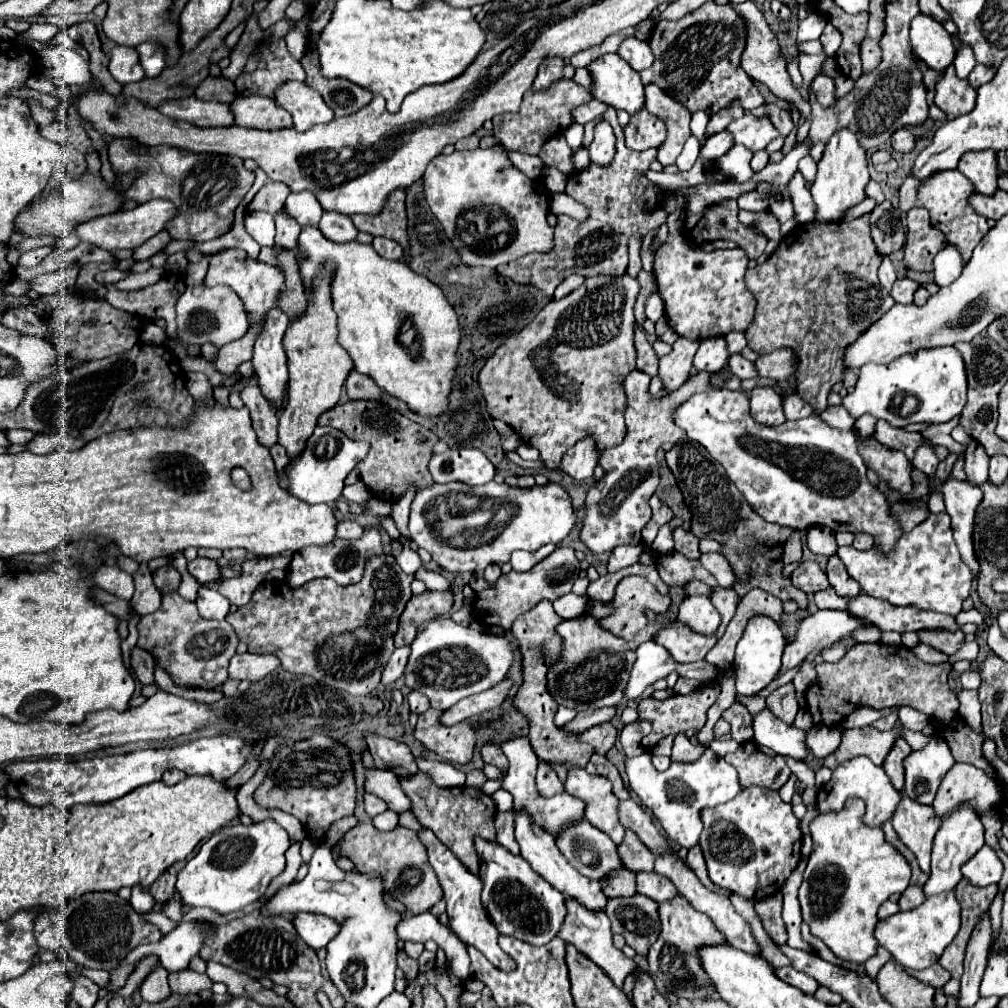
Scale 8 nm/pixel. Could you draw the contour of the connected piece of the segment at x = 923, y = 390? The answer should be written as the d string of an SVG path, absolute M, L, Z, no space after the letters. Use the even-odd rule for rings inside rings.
M939 346L931 350L919 350L913 354L903 354L889 364L865 364L859 370L859 380L843 398L843 406L855 416L873 414L875 418L887 420L891 426L907 424L941 424L949 422L961 414L967 402L967 376L965 364L953 346ZM907 396L915 396L919 406L913 414L901 416L899 408Z

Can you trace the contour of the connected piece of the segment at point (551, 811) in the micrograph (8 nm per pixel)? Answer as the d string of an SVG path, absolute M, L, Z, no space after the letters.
M515 738L515 740L509 740L509 742L503 742L501 744L501 750L505 752L505 756L509 758L509 772L507 772L507 778L498 783L496 780L487 780L483 785L482 790L486 794L493 794L500 788L505 788L511 796L513 796L513 812L519 814L519 812L525 812L525 814L531 814L531 820L535 824L539 824L539 828L547 830L551 836L559 836L559 830L583 820L583 800L579 800L577 796L571 796L571 794L559 794L559 796L551 796L551 798L543 798L537 788L535 788L535 770L537 770L537 756L529 744L527 738Z

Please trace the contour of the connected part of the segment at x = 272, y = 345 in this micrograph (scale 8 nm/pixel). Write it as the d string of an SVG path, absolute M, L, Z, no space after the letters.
M273 308L267 316L265 328L259 334L253 350L253 368L257 384L269 404L279 410L283 392L287 390L287 356L283 350L283 334L289 326L289 316L281 308Z

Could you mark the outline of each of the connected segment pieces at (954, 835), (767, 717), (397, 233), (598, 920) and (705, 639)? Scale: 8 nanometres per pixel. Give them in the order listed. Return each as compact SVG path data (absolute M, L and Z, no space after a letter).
M957 808L955 812L951 812L949 816L943 818L943 824L939 828L939 832L935 834L935 844L933 844L933 856L931 856L931 876L925 882L923 890L925 896L935 896L941 892L951 892L959 880L963 878L961 874L961 866L979 852L979 848L985 844L983 840L983 824L979 820L979 814L973 808Z
M763 710L753 720L753 728L755 728L755 742L771 748L781 756L805 760L811 754L805 742L805 732L789 724L783 724L783 720L775 718L769 710Z
M395 190L389 196L387 206L379 216L353 214L351 220L359 232L369 232L371 236L385 236L385 238L397 240L403 246L405 262L409 262L409 256L407 256L407 214L405 214L405 192L403 190Z
M569 898L567 900L567 918L563 922L563 928L559 932L559 938L565 940L567 944L573 944L579 952L583 952L587 958L591 958L611 980L617 988L623 988L623 982L629 974L635 974L637 972L637 964L631 960L631 958L625 958L621 950L617 950L613 946L613 940L611 940L611 922L607 918L605 912L593 912L593 910L587 910L583 904L579 904L577 900Z
M671 622L657 630L655 642L667 648L671 658L679 664L687 662L699 662L705 658L705 654L717 644L717 636L703 636L687 628L687 624Z

